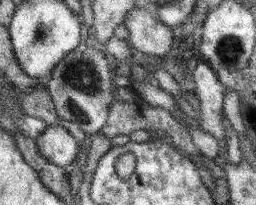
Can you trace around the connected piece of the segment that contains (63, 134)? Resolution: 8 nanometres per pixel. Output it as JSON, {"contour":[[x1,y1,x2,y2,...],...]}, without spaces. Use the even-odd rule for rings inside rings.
{"contour":[[60,125,47,126,34,140,40,154,59,168,75,163,80,151,78,141]]}

